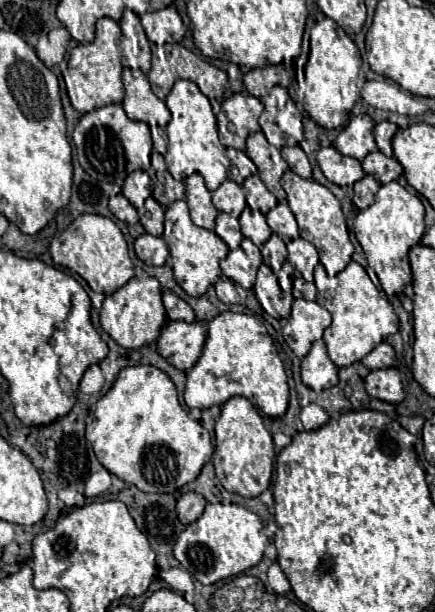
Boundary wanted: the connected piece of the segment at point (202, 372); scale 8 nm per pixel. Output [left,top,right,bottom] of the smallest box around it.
[184,312,288,418]

